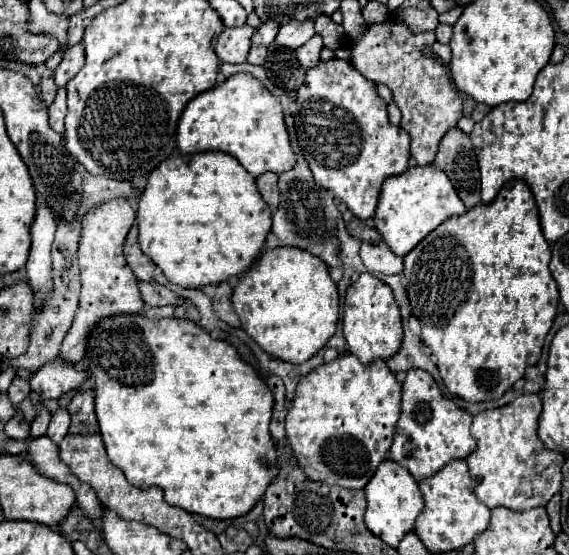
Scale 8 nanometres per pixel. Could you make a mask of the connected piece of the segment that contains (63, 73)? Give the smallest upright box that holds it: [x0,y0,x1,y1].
[54,43,84,87]

